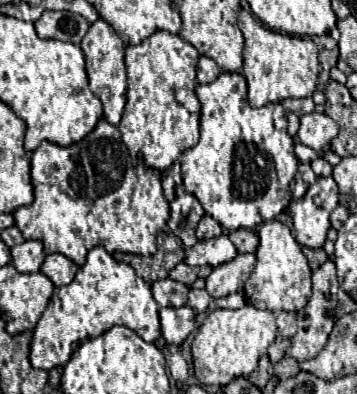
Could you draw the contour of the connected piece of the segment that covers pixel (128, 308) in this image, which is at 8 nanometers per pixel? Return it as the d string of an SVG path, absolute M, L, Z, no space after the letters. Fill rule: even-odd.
M94 246L88 252L86 264L78 268L74 280L68 286L54 288L54 294L34 328L30 362L34 368L44 370L64 366L78 348L78 340L96 338L116 324L128 326L146 342L154 342L161 336L160 309L152 296L150 284L138 278L132 266L116 262L102 246Z

